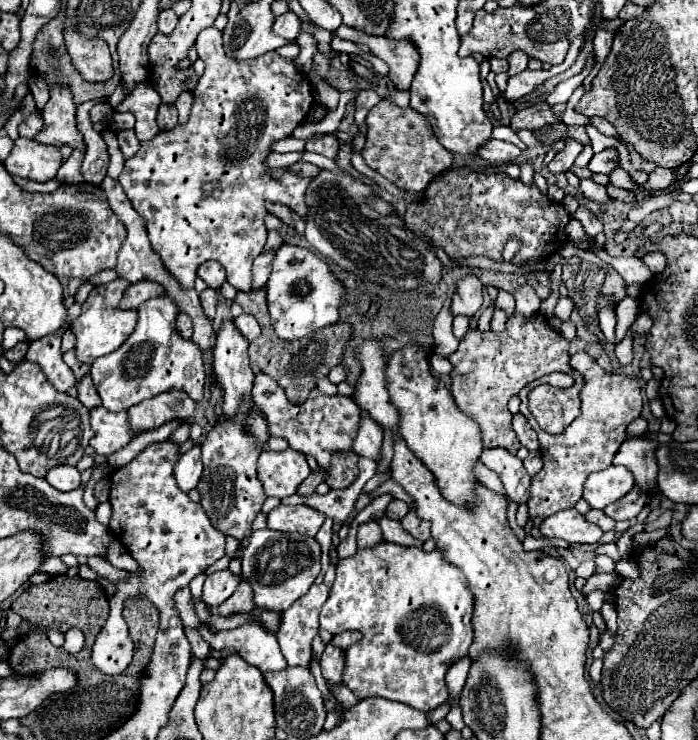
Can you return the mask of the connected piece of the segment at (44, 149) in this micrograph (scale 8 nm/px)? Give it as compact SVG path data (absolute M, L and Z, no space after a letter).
M18 138L14 142L12 152L4 160L6 170L12 176L28 178L34 182L42 182L42 180L46 182L54 178L60 164L62 164L60 148L50 148L30 138Z

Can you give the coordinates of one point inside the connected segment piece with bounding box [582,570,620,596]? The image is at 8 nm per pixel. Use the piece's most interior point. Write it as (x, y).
(605, 581)

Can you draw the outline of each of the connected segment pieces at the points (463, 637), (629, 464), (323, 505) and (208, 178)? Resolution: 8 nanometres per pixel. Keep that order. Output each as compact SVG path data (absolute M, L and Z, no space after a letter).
M380 542L372 548L360 548L354 556L344 558L336 566L332 592L320 612L320 628L330 632L358 630L362 640L346 650L344 684L360 698L382 696L398 700L416 710L430 712L448 700L444 674L450 664L464 658L472 644L474 632L470 616L474 612L474 596L466 588L466 576L452 564L442 560L442 552L424 552L414 546Z
M628 438L620 446L612 463L628 468L636 478L636 486L640 486L642 490L652 490L656 486L656 476L658 476L658 462L654 456L658 446L660 442L656 440Z
M360 458L358 464L364 464L364 466L360 466L360 476L346 490L330 490L326 496L320 496L316 492L312 492L310 496L292 494L288 498L282 498L282 504L304 504L304 506L316 508L318 512L334 518L334 522L346 524L348 514L352 512L364 484L376 474L376 468L378 468L376 460L372 460L372 458Z
M206 28L196 40L198 56L206 62L206 70L194 90L194 104L186 124L178 124L170 132L158 132L152 140L142 142L140 150L124 162L124 170L118 176L134 210L146 220L148 238L152 248L160 254L166 270L182 284L192 288L196 270L202 262L216 260L228 272L228 280L234 288L252 292L252 262L262 254L266 244L266 202L278 202L288 206L306 220L306 190L310 178L290 172L287 167L268 168L266 156L270 146L280 138L292 134L292 130L304 122L306 114L314 106L308 80L296 70L296 66L276 52L266 52L256 60L228 60L222 48L222 32Z

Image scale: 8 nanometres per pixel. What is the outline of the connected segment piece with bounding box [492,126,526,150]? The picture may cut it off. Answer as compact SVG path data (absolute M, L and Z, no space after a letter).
M494 126L494 132L492 132L492 138L496 140L508 140L508 142L514 142L518 144L522 150L526 150L526 144L510 130L510 126Z

